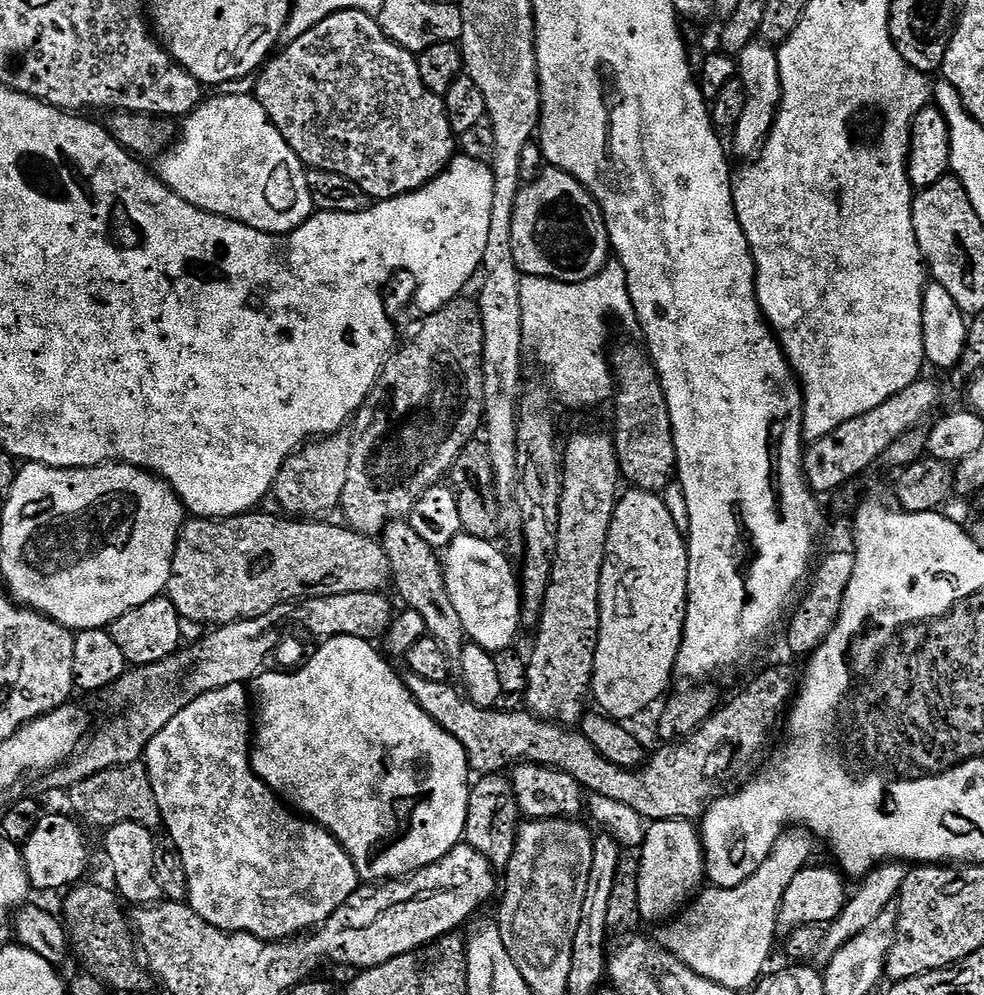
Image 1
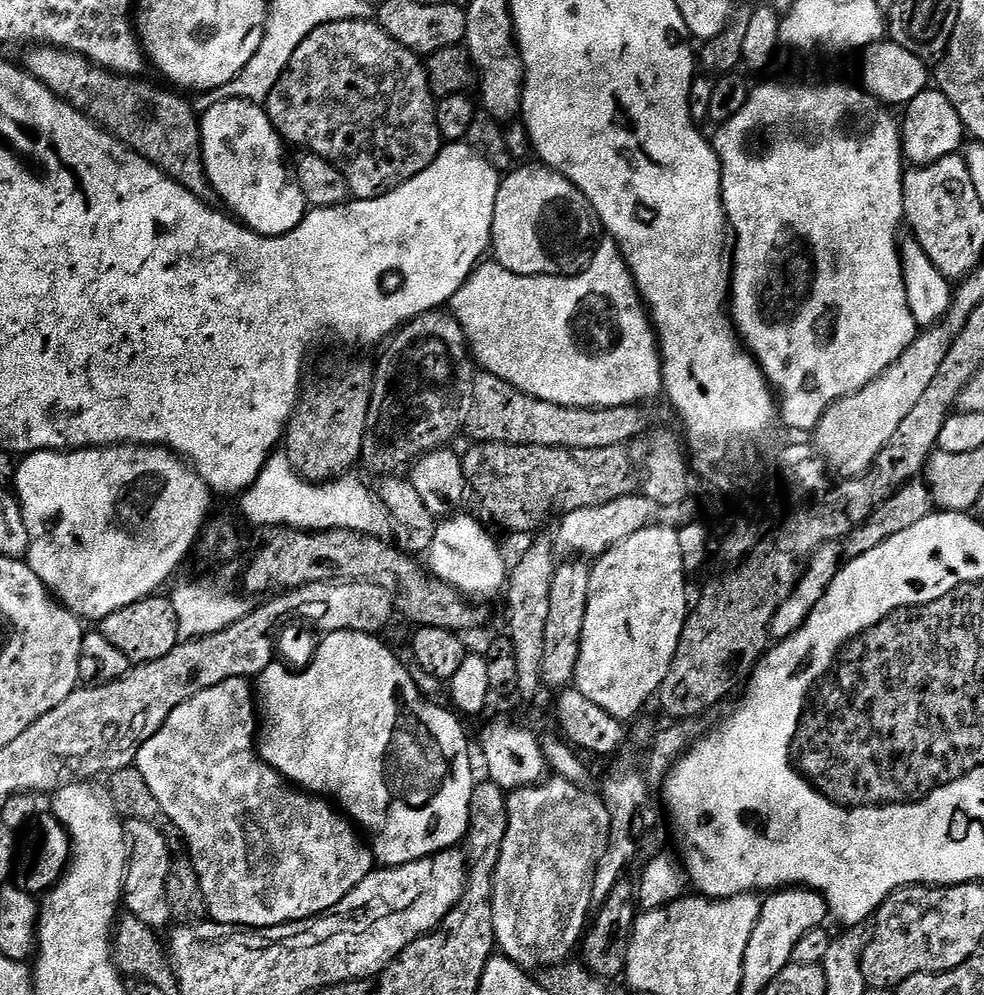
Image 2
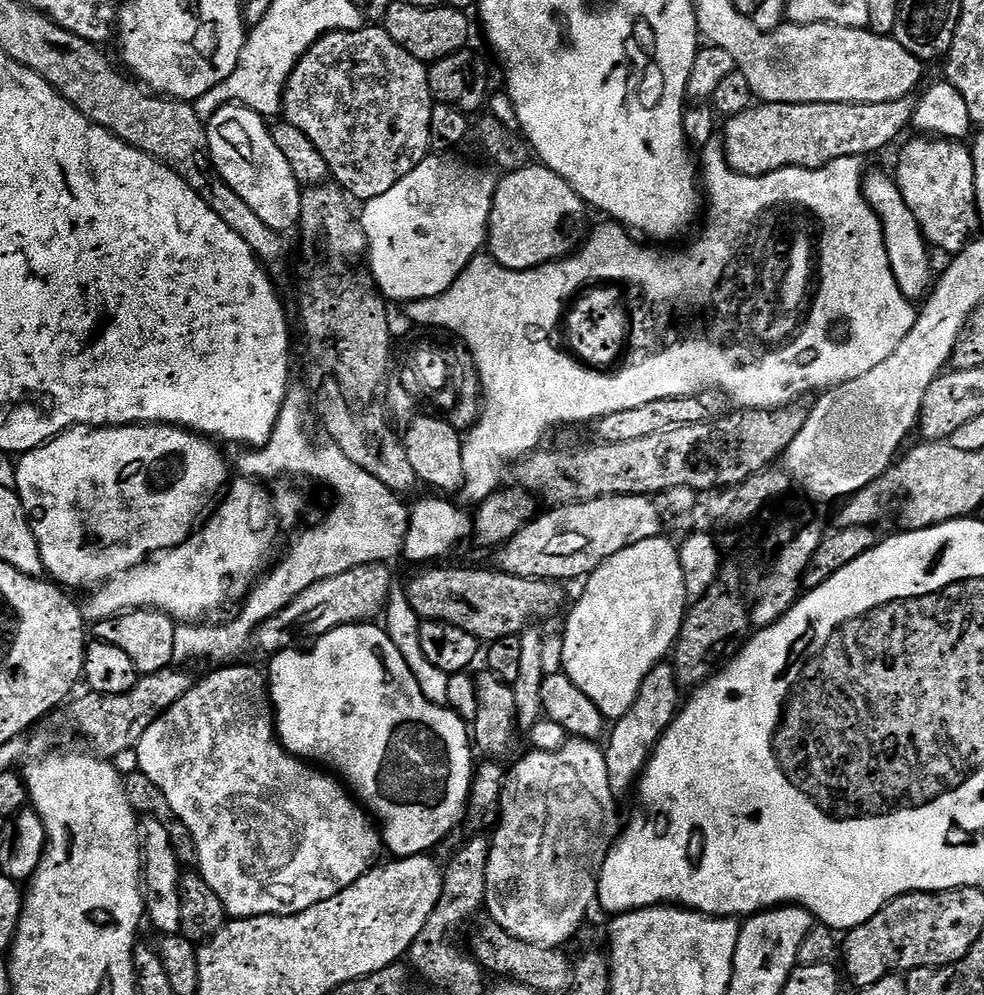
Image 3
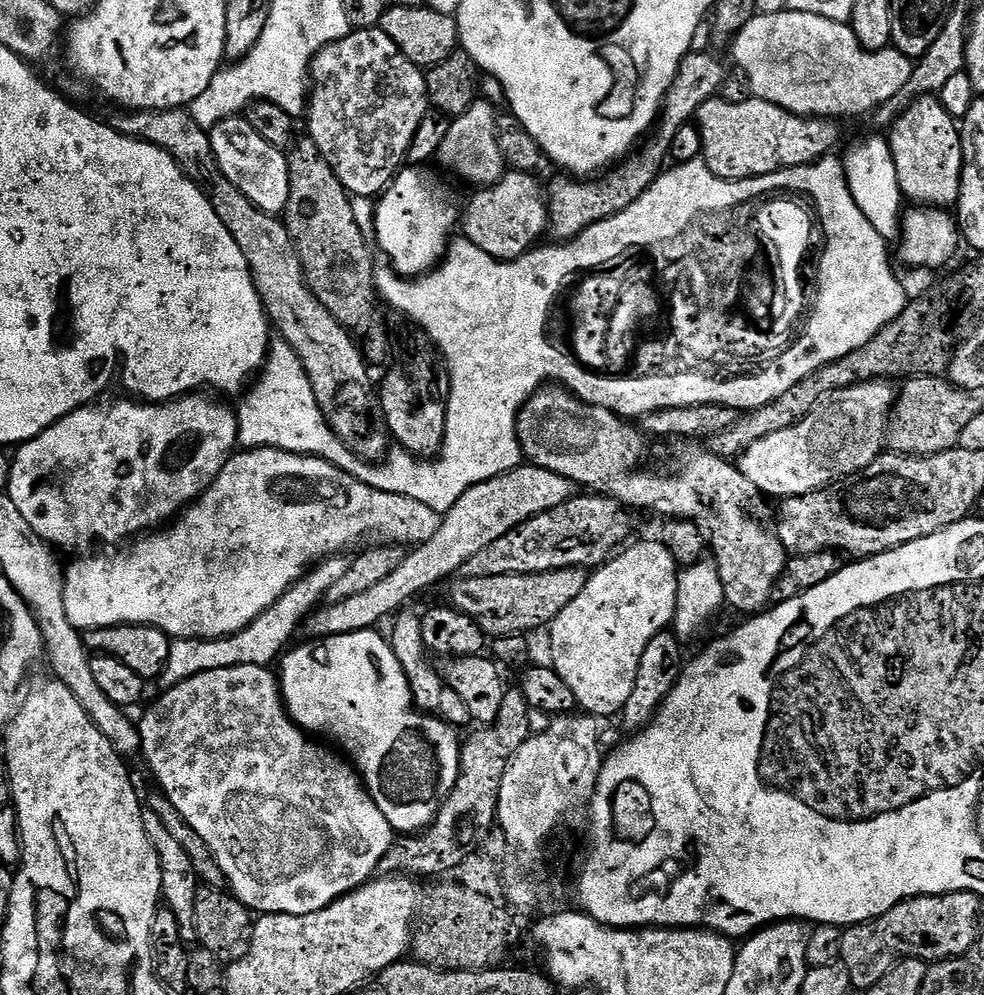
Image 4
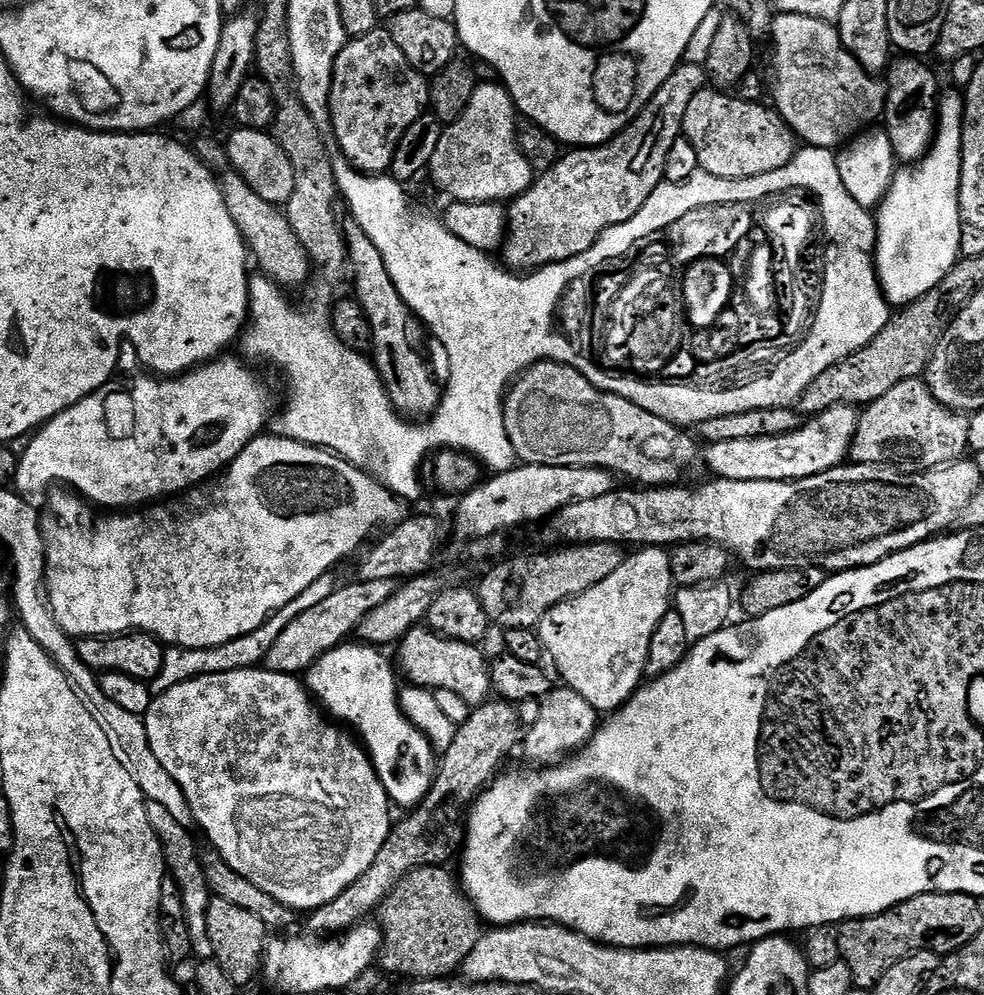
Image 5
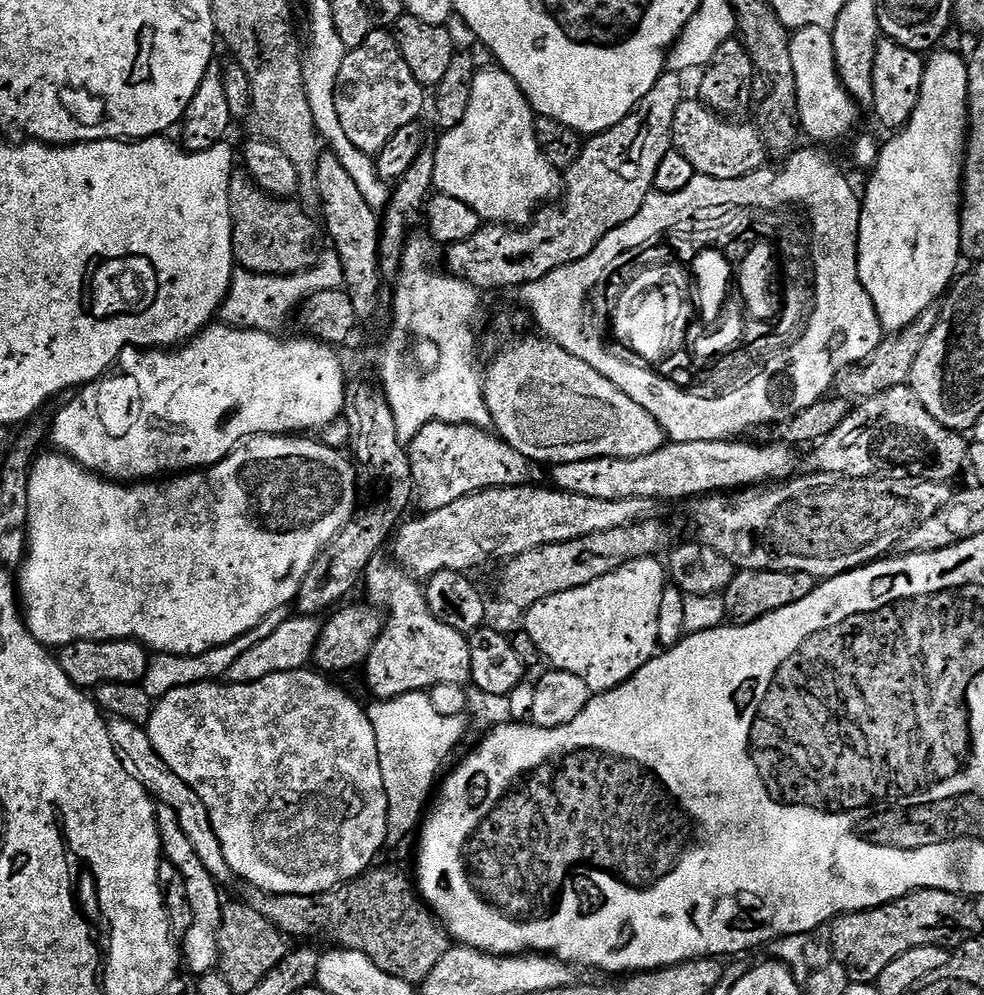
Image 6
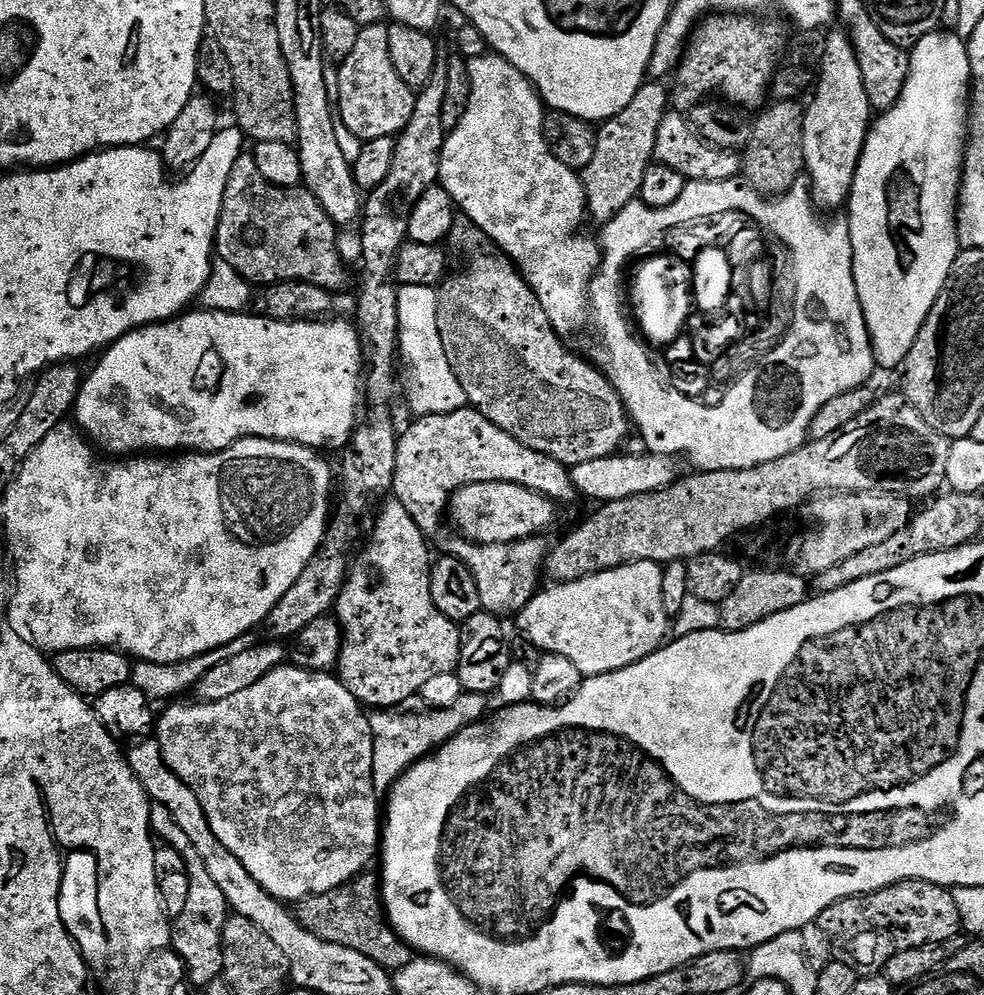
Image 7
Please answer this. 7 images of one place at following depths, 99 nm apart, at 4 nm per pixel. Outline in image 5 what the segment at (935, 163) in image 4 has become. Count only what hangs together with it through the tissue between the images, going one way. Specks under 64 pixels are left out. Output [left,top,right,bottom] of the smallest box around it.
[882,59,942,162]

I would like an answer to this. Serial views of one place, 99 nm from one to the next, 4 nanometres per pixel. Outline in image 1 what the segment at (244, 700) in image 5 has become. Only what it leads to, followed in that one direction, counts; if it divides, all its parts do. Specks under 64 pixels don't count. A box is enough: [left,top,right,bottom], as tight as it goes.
[142,685,358,940]

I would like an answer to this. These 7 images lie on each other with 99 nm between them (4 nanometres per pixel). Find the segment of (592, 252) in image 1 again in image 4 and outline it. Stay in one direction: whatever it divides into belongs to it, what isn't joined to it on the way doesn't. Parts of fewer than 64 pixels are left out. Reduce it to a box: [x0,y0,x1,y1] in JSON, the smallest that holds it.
[462,170,550,260]

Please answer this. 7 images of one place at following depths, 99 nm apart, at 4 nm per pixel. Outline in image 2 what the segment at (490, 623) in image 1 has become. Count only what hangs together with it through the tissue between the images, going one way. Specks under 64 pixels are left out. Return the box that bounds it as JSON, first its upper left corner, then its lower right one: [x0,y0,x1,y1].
[426,514,509,601]

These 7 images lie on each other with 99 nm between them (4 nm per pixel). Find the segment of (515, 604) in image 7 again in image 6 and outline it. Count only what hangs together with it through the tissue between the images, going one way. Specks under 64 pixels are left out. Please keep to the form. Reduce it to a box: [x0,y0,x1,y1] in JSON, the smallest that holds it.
[406,421,530,513]

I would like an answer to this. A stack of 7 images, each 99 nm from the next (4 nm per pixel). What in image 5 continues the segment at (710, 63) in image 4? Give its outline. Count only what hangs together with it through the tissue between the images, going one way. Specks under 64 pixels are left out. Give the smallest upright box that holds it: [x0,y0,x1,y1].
[502,62,704,274]

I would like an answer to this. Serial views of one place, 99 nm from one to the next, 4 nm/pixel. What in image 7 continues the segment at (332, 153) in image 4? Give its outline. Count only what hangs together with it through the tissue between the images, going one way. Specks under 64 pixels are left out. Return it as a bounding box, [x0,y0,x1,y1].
[334,24,416,142]

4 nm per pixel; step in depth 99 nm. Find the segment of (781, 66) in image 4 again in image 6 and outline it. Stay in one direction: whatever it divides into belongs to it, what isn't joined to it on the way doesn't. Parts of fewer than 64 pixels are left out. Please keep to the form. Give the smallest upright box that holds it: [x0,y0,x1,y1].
[790,26,858,140]

